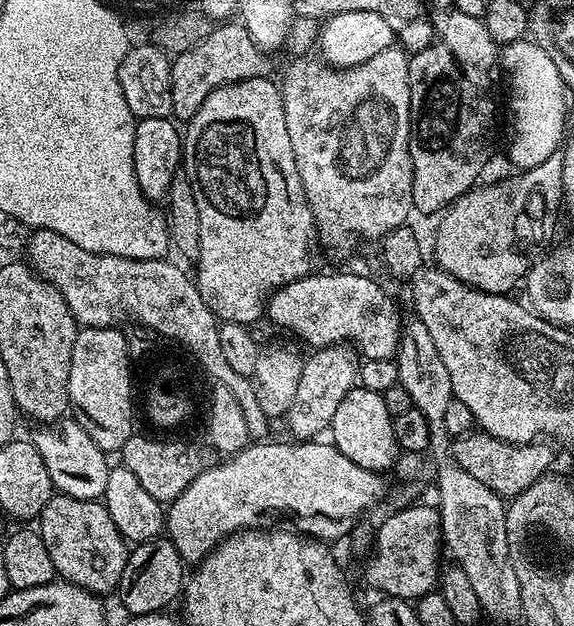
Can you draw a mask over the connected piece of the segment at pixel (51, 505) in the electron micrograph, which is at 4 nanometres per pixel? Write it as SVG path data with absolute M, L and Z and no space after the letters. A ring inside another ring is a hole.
M54 494L40 514L39 531L47 546L47 554L51 554L54 573L60 579L98 594L106 594L105 592L109 591L112 593L116 589L117 583L123 578L123 570L127 566L131 548L115 526L115 522L111 522L111 514L107 514L101 500L84 500Z

